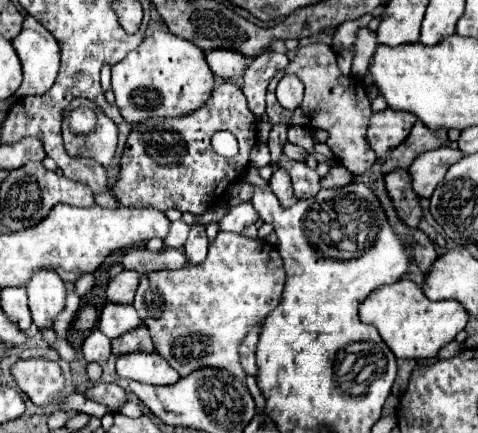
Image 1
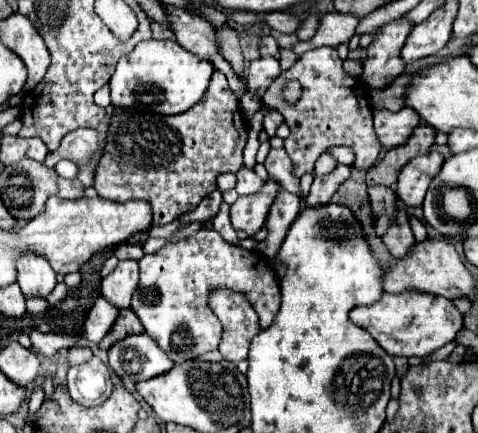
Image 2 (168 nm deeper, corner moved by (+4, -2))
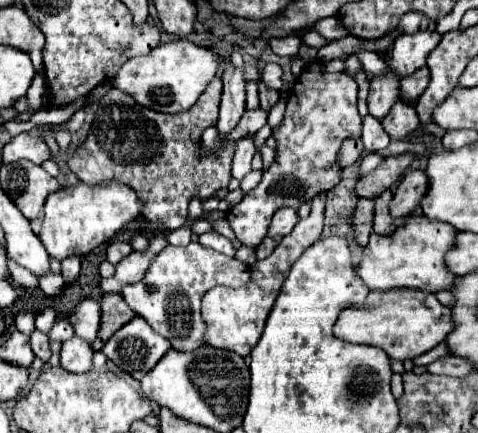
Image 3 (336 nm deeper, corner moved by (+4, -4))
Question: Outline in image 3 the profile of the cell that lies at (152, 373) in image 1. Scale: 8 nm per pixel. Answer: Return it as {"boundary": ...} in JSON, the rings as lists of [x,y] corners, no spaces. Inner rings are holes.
{"boundary":[[[142,318],[124,324],[100,352],[104,352],[118,368],[136,380],[142,380],[170,350],[168,340],[152,332]]]}

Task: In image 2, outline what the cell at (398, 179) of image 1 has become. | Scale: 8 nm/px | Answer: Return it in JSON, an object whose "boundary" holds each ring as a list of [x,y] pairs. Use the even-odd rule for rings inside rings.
{"boundary":[[[374,186],[368,188],[368,198],[374,216],[374,232],[376,236],[382,236],[388,230],[388,224],[396,210],[396,194],[386,186]]]}

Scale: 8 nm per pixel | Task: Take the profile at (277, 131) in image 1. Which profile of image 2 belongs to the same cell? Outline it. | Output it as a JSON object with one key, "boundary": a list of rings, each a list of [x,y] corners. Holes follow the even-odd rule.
{"boundary":[[[264,108],[264,130],[268,132],[268,136],[274,136],[276,134],[276,128],[282,124],[282,116],[276,112],[276,110],[270,110],[270,108]]]}

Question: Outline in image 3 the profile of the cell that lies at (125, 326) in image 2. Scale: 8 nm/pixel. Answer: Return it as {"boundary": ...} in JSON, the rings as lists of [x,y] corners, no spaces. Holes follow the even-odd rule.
{"boundary":[[[104,294],[100,304],[102,304],[102,324],[98,338],[92,344],[94,350],[100,350],[116,330],[120,330],[124,324],[128,324],[128,320],[134,318],[134,312],[128,308],[128,304],[120,294]]]}

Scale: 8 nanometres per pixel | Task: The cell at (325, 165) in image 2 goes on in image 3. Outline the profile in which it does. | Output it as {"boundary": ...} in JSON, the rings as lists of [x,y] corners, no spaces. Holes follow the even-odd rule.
{"boundary":[[[346,140],[340,148],[340,156],[338,156],[338,164],[340,168],[346,168],[350,164],[354,164],[364,152],[364,146],[360,140]]]}

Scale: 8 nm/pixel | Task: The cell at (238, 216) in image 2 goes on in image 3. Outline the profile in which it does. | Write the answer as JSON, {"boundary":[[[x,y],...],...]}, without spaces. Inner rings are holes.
{"boundary":[[[310,62],[296,78],[292,94],[286,102],[284,120],[274,138],[278,140],[276,160],[262,174],[260,184],[244,194],[226,216],[236,238],[246,246],[258,246],[268,232],[270,218],[282,206],[298,208],[316,194],[338,184],[336,156],[344,140],[362,136],[362,116],[356,108],[358,86],[348,72],[328,72],[322,62]]]}

